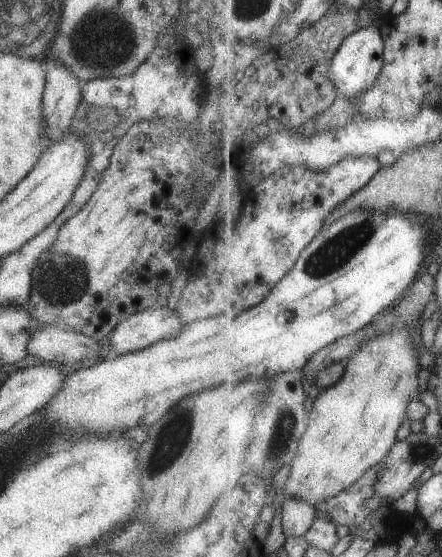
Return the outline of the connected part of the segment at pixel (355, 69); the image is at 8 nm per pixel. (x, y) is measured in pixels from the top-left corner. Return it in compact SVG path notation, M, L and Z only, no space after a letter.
M370 25L358 29L344 40L340 50L334 54L330 68L330 82L334 84L339 96L358 99L358 94L364 94L364 90L374 86L378 74L384 68L385 39L386 36L380 27Z

